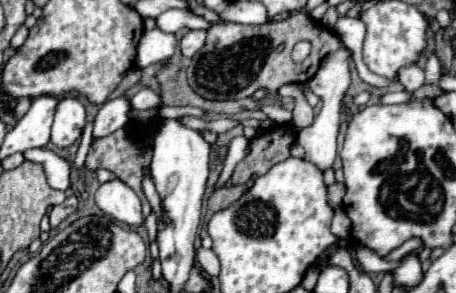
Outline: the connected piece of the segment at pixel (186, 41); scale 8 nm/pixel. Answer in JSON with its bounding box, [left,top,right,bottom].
[180,31,206,57]

